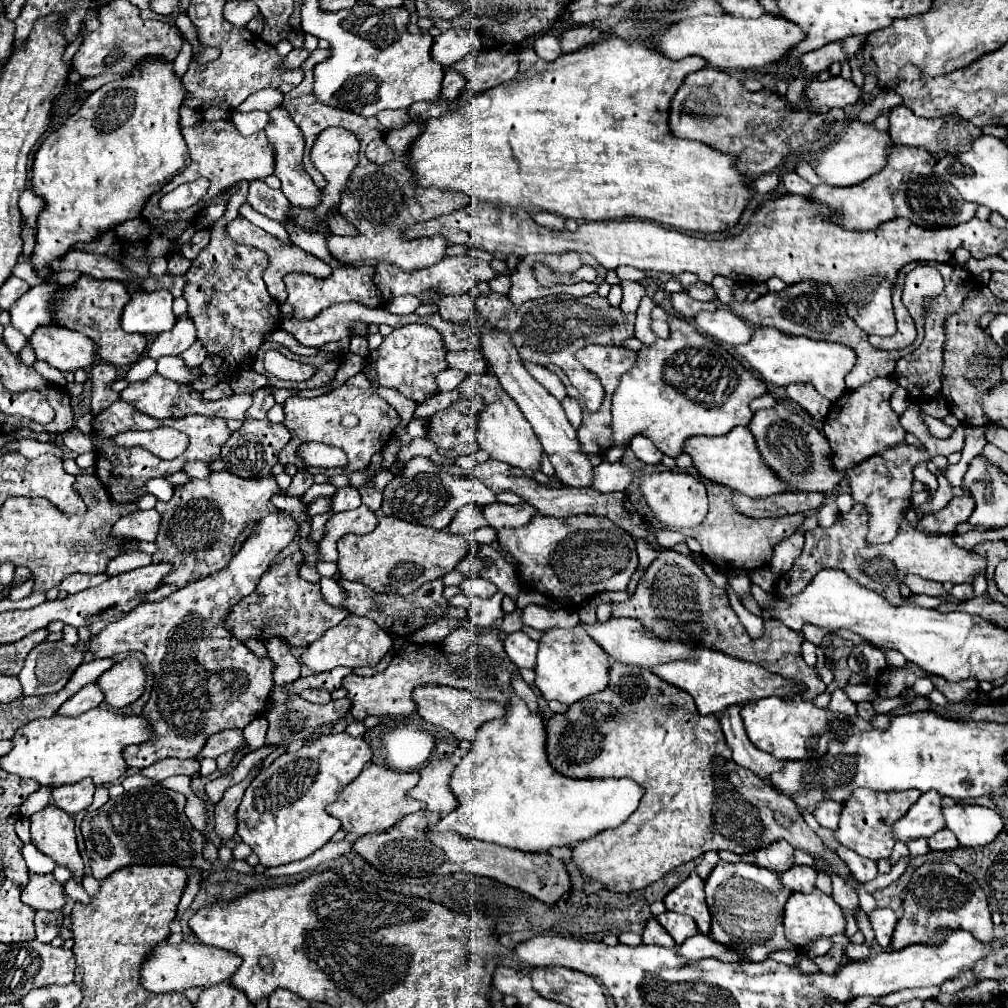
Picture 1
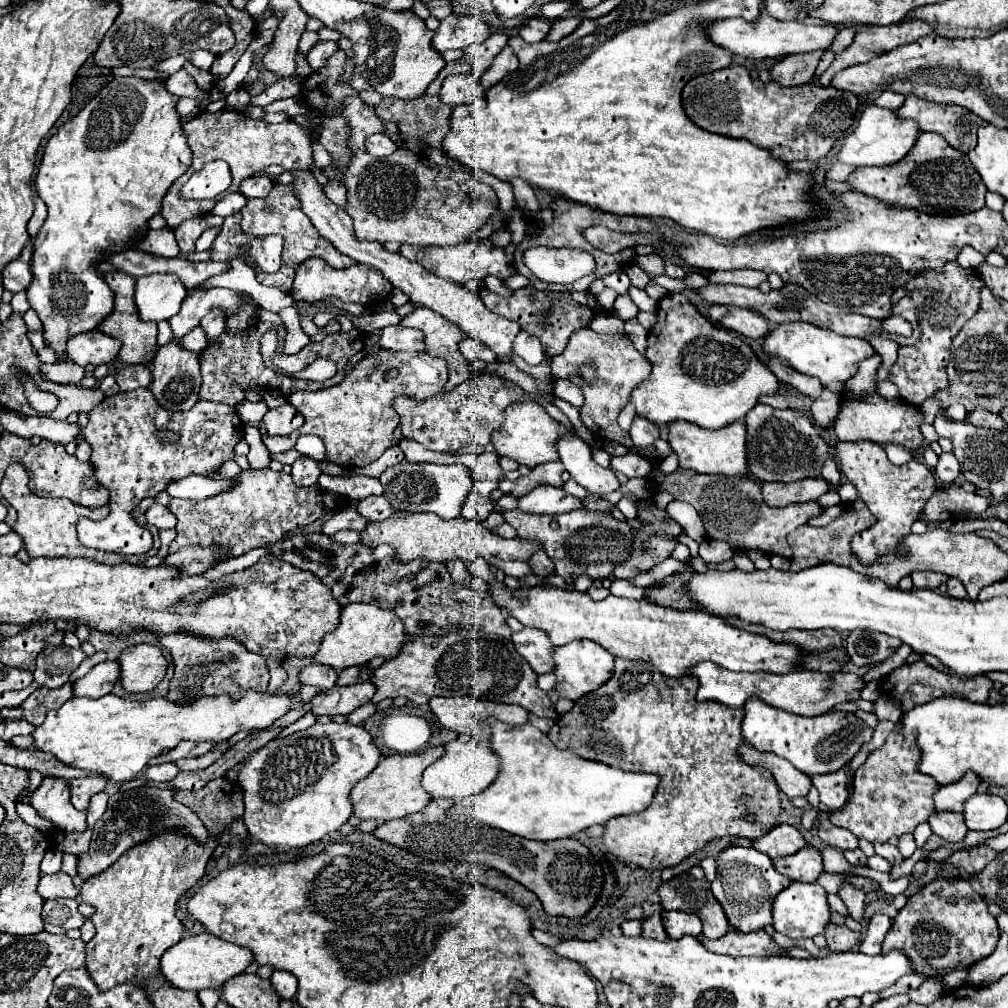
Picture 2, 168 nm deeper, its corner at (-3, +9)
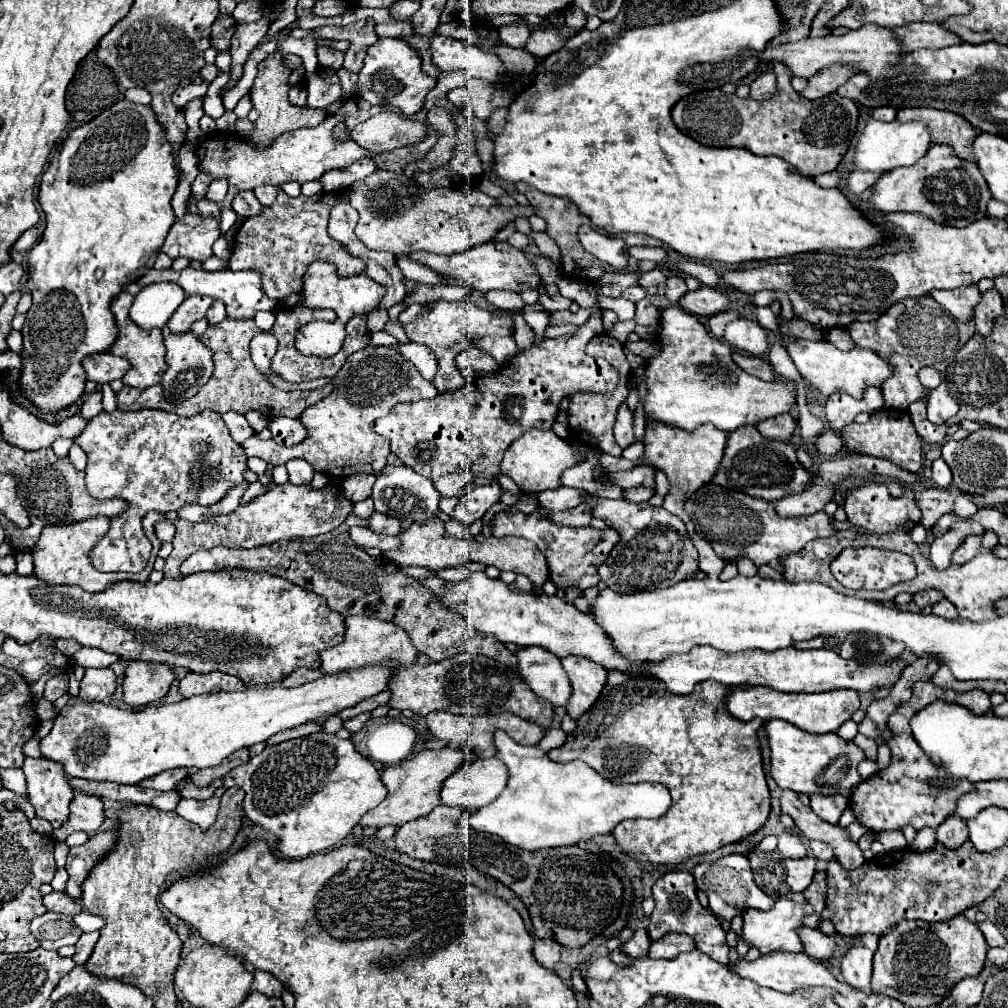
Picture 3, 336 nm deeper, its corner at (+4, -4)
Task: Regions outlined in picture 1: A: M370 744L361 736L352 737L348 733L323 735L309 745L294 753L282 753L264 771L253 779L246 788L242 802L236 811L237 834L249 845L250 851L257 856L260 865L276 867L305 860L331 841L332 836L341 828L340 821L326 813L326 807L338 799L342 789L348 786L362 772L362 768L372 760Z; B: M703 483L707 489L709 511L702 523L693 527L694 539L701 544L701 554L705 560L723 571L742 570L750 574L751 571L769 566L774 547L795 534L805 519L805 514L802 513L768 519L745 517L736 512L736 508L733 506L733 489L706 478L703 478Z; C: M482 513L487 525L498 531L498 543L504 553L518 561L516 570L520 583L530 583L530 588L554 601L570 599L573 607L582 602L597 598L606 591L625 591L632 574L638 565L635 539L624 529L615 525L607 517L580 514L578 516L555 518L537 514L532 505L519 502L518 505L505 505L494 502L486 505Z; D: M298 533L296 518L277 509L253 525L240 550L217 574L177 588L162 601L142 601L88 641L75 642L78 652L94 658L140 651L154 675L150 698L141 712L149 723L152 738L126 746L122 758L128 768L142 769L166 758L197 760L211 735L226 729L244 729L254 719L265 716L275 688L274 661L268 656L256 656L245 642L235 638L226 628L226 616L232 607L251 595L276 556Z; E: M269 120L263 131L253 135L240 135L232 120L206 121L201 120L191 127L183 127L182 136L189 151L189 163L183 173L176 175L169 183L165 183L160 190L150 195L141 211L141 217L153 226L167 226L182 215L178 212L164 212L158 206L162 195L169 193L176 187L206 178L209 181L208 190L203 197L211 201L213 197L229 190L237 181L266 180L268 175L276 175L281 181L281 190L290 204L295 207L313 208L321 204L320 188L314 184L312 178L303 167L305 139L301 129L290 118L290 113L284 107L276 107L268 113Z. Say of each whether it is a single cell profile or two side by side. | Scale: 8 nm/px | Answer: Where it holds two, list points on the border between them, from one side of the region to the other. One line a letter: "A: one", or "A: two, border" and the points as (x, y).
A: one
B: one
C: two, border (536, 513), (524, 526), (501, 528), (498, 531)
D: one
E: two, border (264, 130), (267, 142), (273, 151), (273, 174)

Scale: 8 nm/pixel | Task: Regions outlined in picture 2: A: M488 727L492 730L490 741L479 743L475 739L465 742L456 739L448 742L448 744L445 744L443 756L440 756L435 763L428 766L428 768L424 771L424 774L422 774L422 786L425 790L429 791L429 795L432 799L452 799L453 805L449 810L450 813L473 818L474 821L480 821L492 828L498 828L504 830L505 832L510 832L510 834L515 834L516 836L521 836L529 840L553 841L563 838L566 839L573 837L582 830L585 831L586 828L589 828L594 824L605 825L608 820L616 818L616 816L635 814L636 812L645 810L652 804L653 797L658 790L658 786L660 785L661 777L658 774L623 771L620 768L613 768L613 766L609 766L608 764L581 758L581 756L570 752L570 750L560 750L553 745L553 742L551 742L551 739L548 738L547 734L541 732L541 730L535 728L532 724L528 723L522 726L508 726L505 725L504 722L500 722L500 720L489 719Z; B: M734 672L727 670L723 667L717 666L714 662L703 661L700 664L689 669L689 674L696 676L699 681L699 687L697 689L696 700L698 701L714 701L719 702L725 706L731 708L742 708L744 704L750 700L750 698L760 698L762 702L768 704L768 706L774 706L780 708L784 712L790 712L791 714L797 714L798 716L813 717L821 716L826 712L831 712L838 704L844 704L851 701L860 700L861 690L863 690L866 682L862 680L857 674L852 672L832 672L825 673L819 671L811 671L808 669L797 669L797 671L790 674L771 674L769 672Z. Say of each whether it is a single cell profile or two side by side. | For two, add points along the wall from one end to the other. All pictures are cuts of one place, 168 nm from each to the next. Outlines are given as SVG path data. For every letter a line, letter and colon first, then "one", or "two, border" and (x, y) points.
A: two, border (490, 741), (489, 745), (500, 758), (500, 768), (496, 777), (485, 789), (453, 804)
B: one

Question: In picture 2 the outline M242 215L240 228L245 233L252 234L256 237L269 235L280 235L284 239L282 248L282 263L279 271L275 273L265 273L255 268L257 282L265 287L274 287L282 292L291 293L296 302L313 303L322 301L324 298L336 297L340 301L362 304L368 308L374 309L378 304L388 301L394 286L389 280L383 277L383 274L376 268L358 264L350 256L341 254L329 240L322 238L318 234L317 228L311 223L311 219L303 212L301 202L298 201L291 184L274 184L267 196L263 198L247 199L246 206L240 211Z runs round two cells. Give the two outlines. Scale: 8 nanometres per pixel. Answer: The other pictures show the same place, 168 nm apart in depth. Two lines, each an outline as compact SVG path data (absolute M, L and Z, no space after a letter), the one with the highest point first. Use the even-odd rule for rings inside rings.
M274 184L267 196L263 198L247 199L246 206L240 211L242 215L240 228L245 233L256 237L280 235L284 239L282 248L282 263L279 271L265 273L255 268L257 282L265 287L274 287L282 292L290 293L294 282L297 267L308 258L323 258L325 262L336 269L349 268L356 263L350 256L341 254L329 240L318 234L317 228L311 223L311 219L303 212L301 202L298 201L291 184Z
M312 257L297 267L290 293L296 302L313 303L332 296L344 303L354 302L374 309L378 304L388 301L393 289L394 286L379 270L366 264L355 263L349 268L336 269L323 258Z

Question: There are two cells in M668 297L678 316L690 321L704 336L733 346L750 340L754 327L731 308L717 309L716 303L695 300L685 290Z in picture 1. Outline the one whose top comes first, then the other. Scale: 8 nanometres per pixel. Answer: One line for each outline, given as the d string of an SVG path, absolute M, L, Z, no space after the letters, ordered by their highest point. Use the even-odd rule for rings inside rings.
M688 292L672 293L668 295L670 305L679 317L690 321L699 311L716 311L717 306L714 302L703 302L693 299Z
M731 308L699 311L690 322L704 336L733 346L748 342L754 328Z

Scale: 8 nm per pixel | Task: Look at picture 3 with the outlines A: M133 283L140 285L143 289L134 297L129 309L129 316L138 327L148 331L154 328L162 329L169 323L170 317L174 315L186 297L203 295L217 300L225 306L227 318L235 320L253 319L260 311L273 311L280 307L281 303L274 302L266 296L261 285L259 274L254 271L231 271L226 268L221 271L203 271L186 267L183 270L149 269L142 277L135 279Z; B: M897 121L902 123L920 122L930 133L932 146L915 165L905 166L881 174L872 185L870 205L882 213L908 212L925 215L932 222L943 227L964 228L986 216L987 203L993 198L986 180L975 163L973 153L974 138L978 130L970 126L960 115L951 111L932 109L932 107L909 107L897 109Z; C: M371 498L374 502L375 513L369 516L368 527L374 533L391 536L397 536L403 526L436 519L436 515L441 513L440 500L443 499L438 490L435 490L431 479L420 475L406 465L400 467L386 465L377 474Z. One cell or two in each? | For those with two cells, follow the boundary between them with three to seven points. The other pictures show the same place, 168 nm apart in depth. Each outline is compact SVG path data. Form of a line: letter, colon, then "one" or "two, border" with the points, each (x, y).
A: two, border (143, 287), (160, 281), (175, 282), (186, 296)
B: two, border (932, 144), (946, 144), (963, 160), (974, 162)
C: two, border (375, 512), (381, 512), (397, 518), (402, 526)

